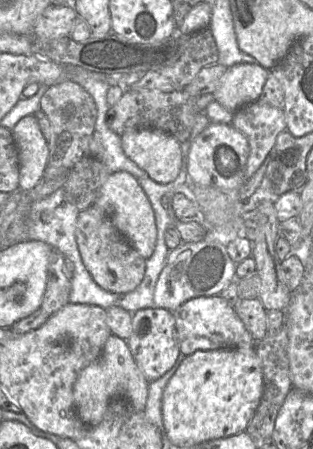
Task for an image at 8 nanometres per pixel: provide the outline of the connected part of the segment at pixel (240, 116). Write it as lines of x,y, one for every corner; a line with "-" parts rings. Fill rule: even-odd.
240,63
227,67
217,89
213,93
215,101
234,112
230,125
247,138
249,144
249,155
246,164
247,179
262,165
273,148
278,134
286,130
286,120
282,109
256,101
261,96
268,79
268,71
258,64
250,63

